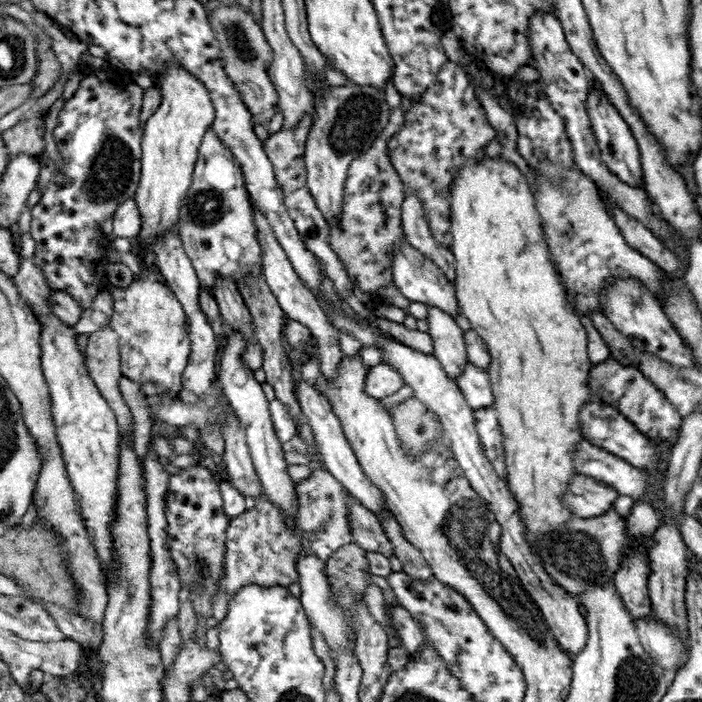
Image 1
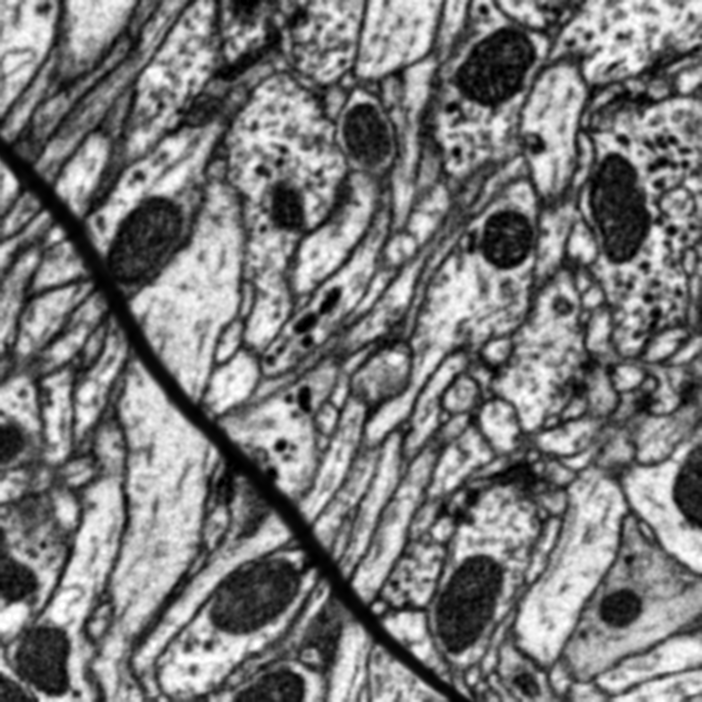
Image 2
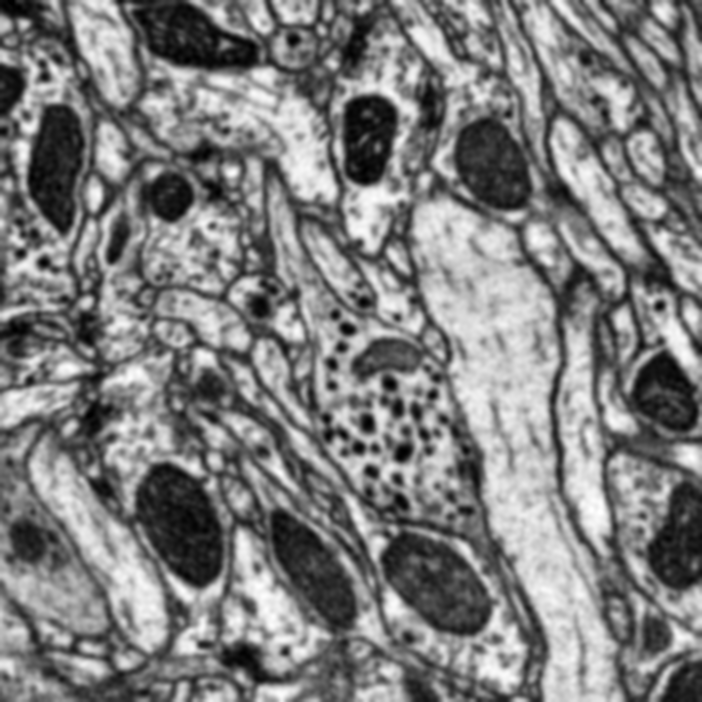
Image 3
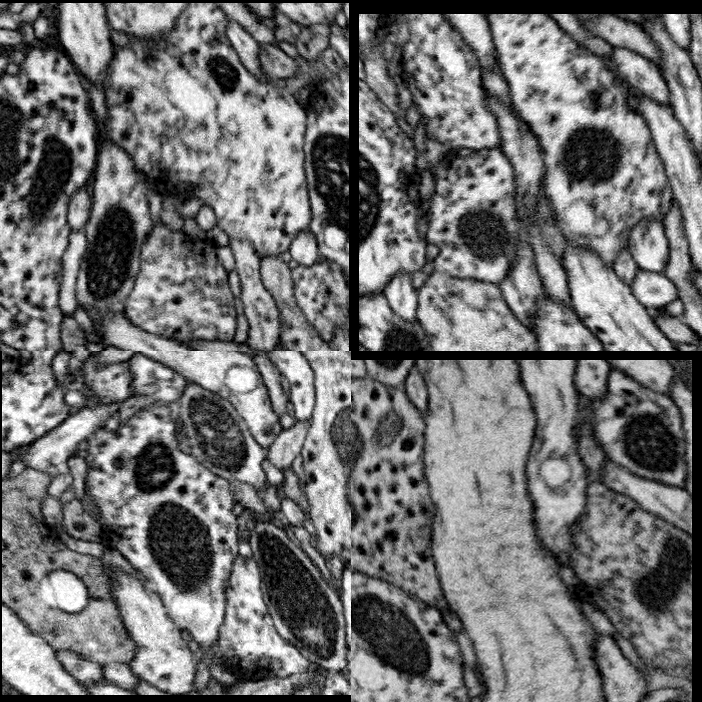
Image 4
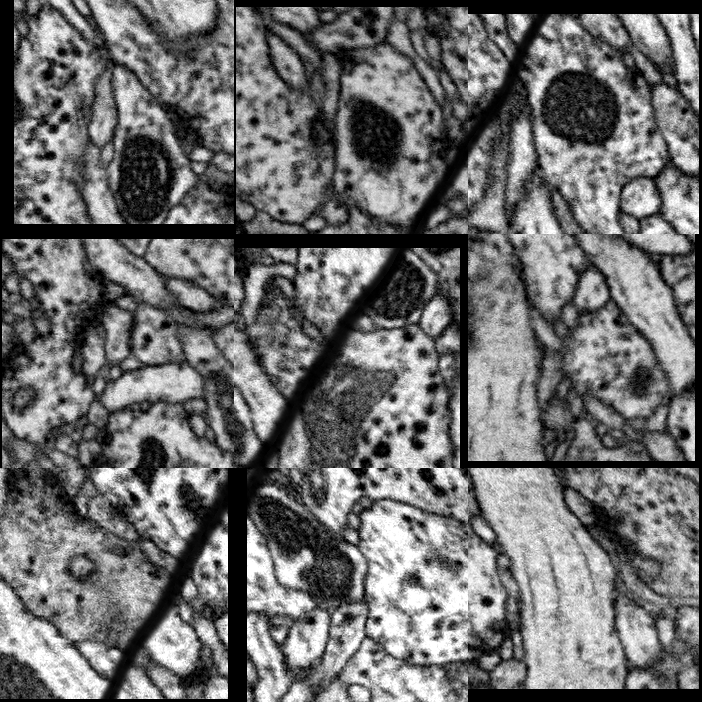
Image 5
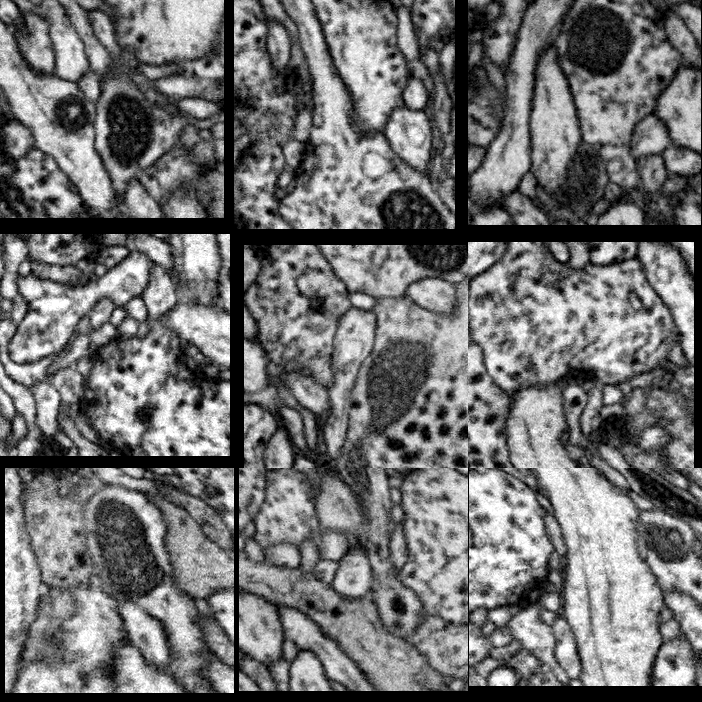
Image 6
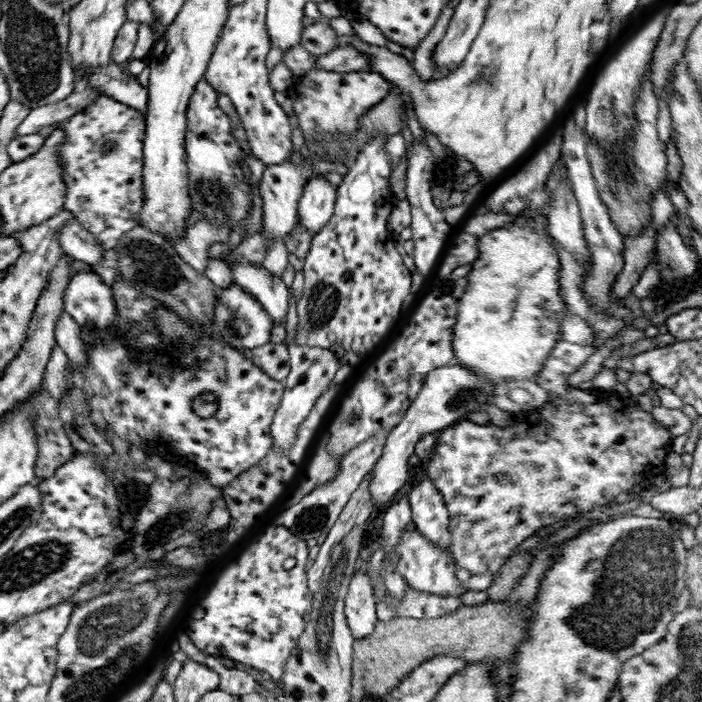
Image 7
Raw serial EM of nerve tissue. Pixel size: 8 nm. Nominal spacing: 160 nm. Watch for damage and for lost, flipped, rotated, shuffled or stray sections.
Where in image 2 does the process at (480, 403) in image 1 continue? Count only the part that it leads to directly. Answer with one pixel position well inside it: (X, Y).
(232, 383)

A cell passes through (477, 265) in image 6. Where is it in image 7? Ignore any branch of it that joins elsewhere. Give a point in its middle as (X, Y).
(244, 322)

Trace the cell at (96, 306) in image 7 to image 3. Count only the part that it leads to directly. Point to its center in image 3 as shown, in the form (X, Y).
(628, 342)

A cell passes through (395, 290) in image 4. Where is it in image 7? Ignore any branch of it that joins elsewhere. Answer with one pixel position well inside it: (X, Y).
(319, 201)

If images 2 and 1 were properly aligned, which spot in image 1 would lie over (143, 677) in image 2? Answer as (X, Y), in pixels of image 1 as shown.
(538, 693)

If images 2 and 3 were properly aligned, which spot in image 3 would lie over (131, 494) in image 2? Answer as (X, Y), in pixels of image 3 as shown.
(554, 464)

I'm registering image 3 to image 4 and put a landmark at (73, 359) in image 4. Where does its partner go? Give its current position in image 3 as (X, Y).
(83, 319)

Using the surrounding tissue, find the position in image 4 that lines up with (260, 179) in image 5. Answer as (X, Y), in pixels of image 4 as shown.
(237, 215)

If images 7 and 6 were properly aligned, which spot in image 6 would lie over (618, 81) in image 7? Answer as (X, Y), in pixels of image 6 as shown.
(22, 45)

